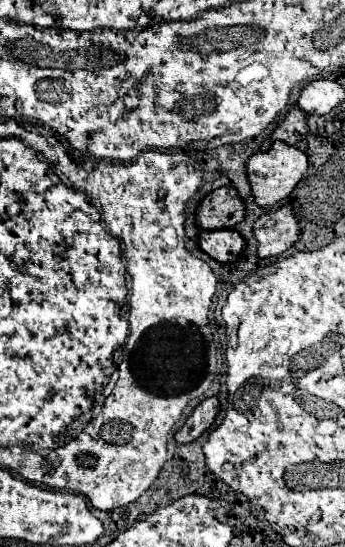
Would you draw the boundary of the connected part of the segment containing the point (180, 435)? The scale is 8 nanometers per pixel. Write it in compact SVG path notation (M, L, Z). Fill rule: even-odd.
M205 398L185 420L185 426L175 432L175 442L177 444L187 444L187 442L193 442L197 440L215 420L219 412L219 400L217 398Z

